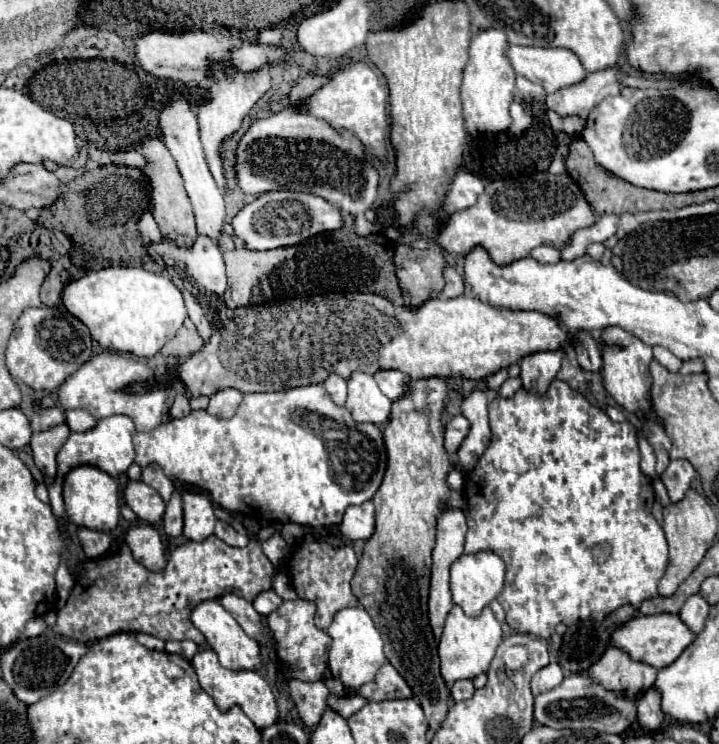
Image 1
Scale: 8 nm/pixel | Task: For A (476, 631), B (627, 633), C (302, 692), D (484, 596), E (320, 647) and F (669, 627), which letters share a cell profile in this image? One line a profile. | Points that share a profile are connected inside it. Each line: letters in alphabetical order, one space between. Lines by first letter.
A
B F
C
D
E

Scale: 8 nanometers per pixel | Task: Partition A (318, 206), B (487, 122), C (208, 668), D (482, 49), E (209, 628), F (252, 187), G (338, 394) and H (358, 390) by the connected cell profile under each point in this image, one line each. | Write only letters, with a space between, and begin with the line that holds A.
A
B D
C
E
F
G
H

